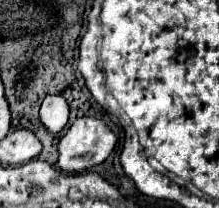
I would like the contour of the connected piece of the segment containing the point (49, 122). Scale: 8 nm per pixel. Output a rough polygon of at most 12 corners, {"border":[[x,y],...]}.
{"border":[[56,93],[40,105],[40,121],[50,133],[68,123],[68,101]]}

